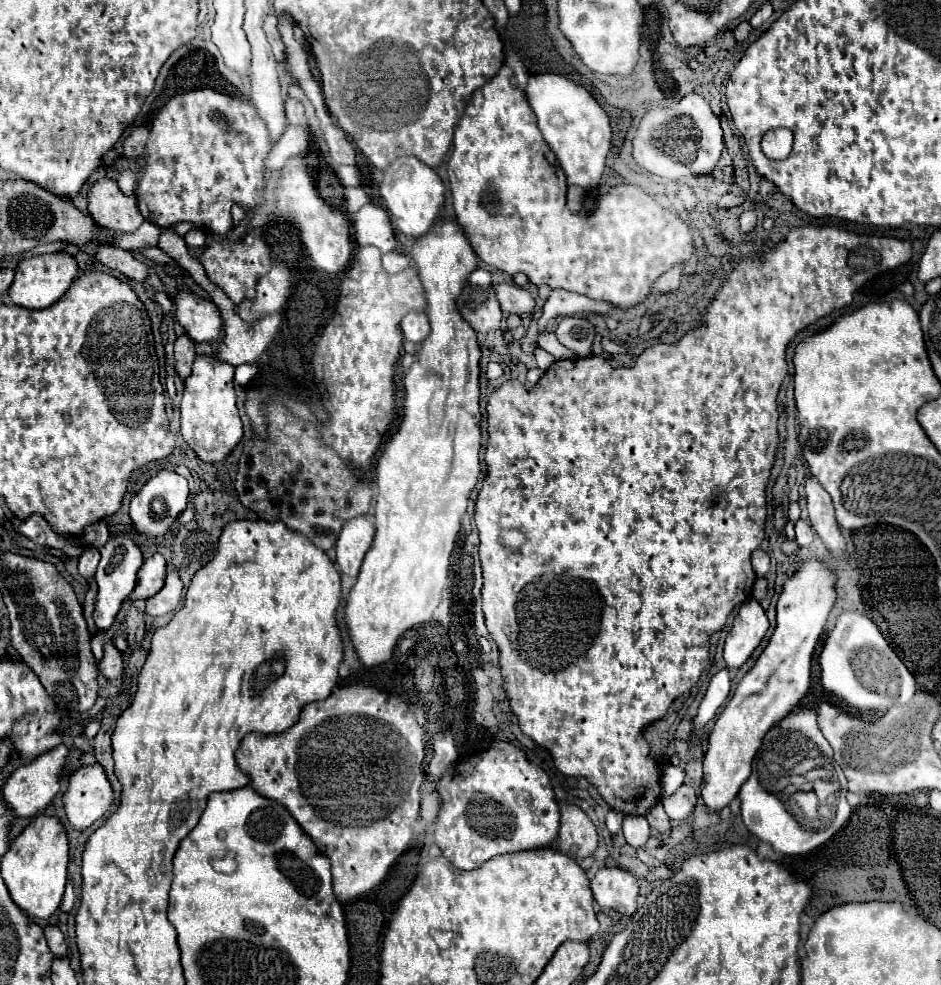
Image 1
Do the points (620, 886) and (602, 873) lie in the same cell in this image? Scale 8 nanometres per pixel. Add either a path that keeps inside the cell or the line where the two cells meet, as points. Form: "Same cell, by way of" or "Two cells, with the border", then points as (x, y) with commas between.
Same cell, by way of (618, 881)

